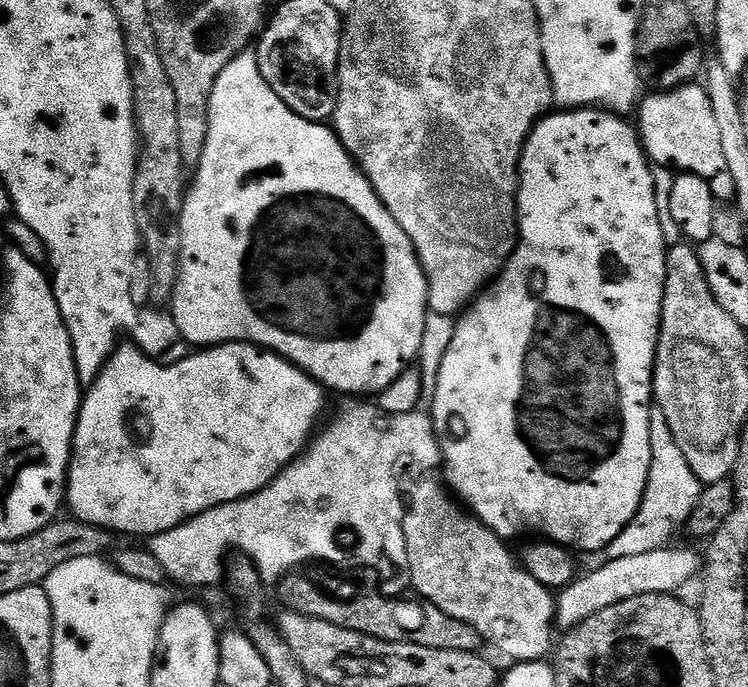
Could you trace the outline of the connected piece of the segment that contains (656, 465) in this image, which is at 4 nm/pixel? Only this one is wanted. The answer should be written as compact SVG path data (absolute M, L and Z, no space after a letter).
M659 410L653 411L650 418L650 474L646 482L644 497L640 503L638 514L610 542L606 549L608 560L617 560L618 558L630 558L633 554L650 554L650 550L658 550L669 543L668 540L676 531L683 529L687 525L690 514L698 502L702 485L700 480L690 470L690 462L686 462L686 454L678 446L674 434L663 413Z

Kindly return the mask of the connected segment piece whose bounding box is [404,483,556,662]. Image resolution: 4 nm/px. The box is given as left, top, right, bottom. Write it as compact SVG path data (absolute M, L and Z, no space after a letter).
M443 483L440 484L422 485L413 496L410 496L410 507L404 514L404 537L406 538L406 550L408 551L407 571L409 573L412 572L412 584L421 592L417 593L419 593L427 603L438 606L438 610L450 614L450 618L458 618L458 622L464 622L466 626L470 626L480 636L481 641L488 643L489 640L502 655L509 656L512 660L520 660L519 662L543 661L545 659L544 655L546 655L548 651L549 655L554 648L554 640L552 644L552 628L554 629L554 625L556 624L556 596L553 595L549 589L543 588L529 572L524 571L523 567L518 563L517 557L516 560L512 557L512 552L508 549L511 547L509 547L505 541L501 540L500 537L495 536L483 522L477 520L475 516L465 511L465 509L449 495L445 485Z

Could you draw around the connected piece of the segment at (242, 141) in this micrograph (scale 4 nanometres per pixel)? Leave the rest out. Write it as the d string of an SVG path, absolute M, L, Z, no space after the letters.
M245 50L239 52L230 62L230 66L226 66L226 70L222 70L218 82L214 82L214 94L210 94L208 137L206 138L204 153L195 172L196 181L193 184L191 181L184 198L184 209L180 212L180 237L182 238L182 246L180 247L180 273L178 274L176 289L170 301L170 315L185 341L188 339L190 343L196 344L192 346L215 346L217 344L235 344L237 342L255 344L258 348L263 348L276 353L278 356L283 356L285 360L302 369L307 376L313 376L320 384L324 385L325 389L332 391L333 388L336 392L345 392L348 398L368 398L373 394L379 394L394 383L404 371L410 368L413 361L419 357L420 347L422 346L422 330L426 326L426 318L430 311L428 307L428 283L424 277L420 260L416 257L416 247L410 242L406 230L402 230L402 226L398 224L394 218L394 214L390 214L390 210L386 210L386 206L378 198L374 186L365 178L363 172L360 171L360 166L352 159L352 155L344 149L342 142L336 137L335 131L327 123L302 118L294 110L290 110L290 106L286 106L286 102L282 102L282 98L278 98L278 94L274 94L274 90L270 90L270 82L266 82L266 78L262 78L262 70L258 66L258 58L255 51Z

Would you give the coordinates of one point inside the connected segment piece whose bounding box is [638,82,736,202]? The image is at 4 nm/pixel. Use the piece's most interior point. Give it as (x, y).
(677, 127)

